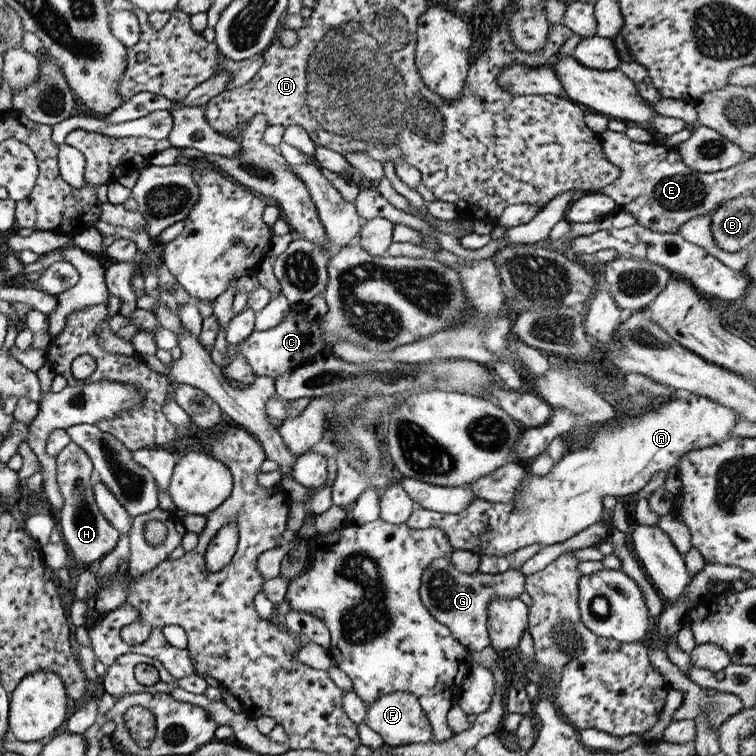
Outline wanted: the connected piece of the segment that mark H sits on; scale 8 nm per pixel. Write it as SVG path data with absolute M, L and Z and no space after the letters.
M70 442L62 448L56 460L56 483L63 498L62 508L59 514L60 537L67 549L71 550L71 558L75 562L85 562L95 565L103 556L111 552L117 544L119 534L117 530L101 516L101 511L94 501L92 485L94 483L94 471L92 462L85 451Z

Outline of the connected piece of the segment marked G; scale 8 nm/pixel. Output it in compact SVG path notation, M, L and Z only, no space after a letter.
M435 558L423 569L418 594L429 614L449 629L453 638L471 653L489 646L486 627L486 606L492 598L518 598L525 591L525 578L521 571L507 569L499 574L475 572L467 574L457 570L445 558Z

